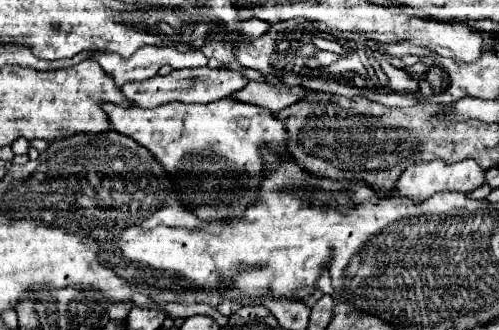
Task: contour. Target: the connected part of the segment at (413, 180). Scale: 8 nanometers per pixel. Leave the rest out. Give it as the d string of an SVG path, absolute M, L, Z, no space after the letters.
M465 159L459 163L439 163L439 161L429 161L429 163L415 163L411 167L407 167L401 177L397 179L397 183L393 185L393 197L409 197L413 203L423 203L425 199L429 199L433 193L439 191L461 191L461 193L469 193L477 187L483 185L483 169L477 167L477 163L473 159Z

